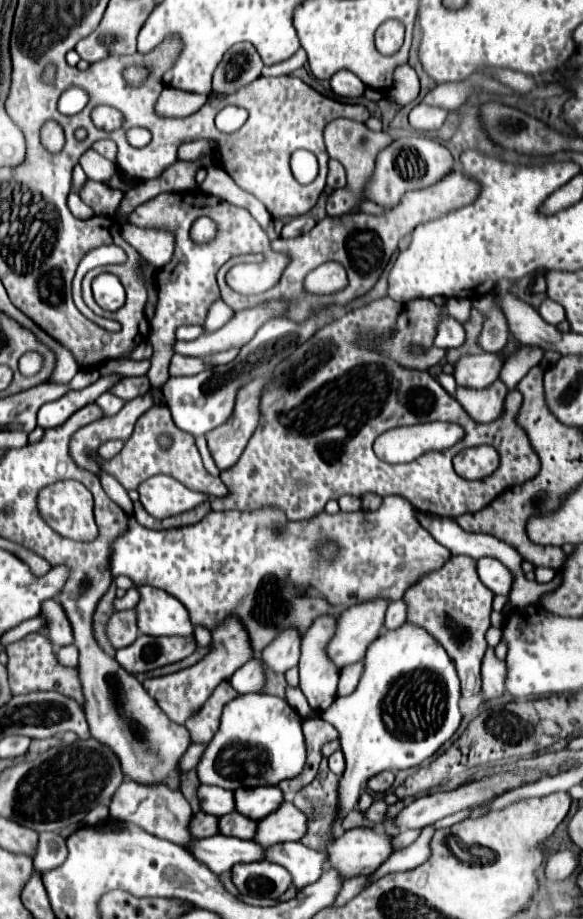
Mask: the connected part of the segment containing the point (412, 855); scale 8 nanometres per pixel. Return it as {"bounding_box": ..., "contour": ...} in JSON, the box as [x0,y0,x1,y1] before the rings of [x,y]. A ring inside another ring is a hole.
{"bounding_box":[379,827,433,877],"contour":[[[425,827],[417,837],[417,841],[405,847],[405,859],[393,859],[393,865],[381,865],[379,877],[393,871],[409,871],[423,865],[431,857],[431,847],[429,847],[431,837],[433,837],[433,827]]]}

